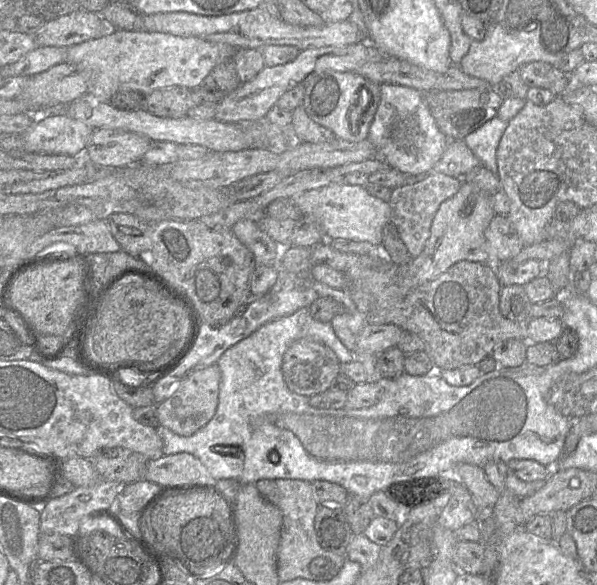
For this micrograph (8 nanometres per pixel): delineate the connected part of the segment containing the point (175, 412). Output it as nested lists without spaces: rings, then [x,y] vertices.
[[[217,364],[193,373],[168,399],[157,404],[159,426],[168,428],[181,436],[190,436],[204,427],[216,412],[220,381],[221,371]]]

